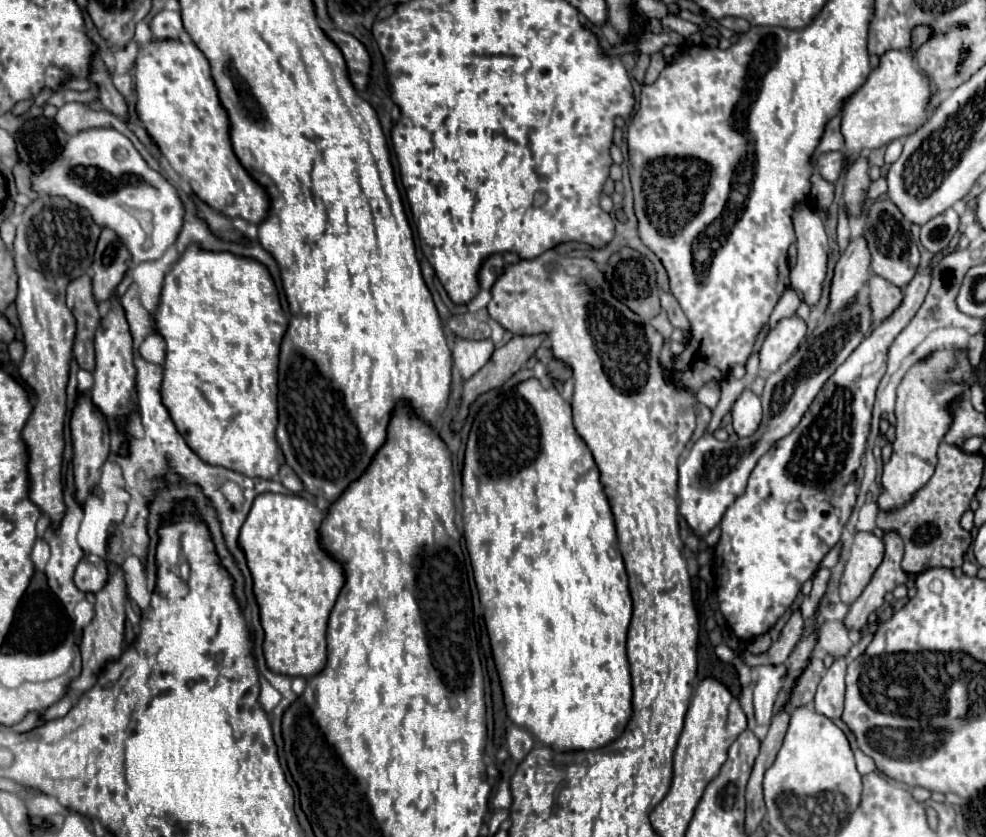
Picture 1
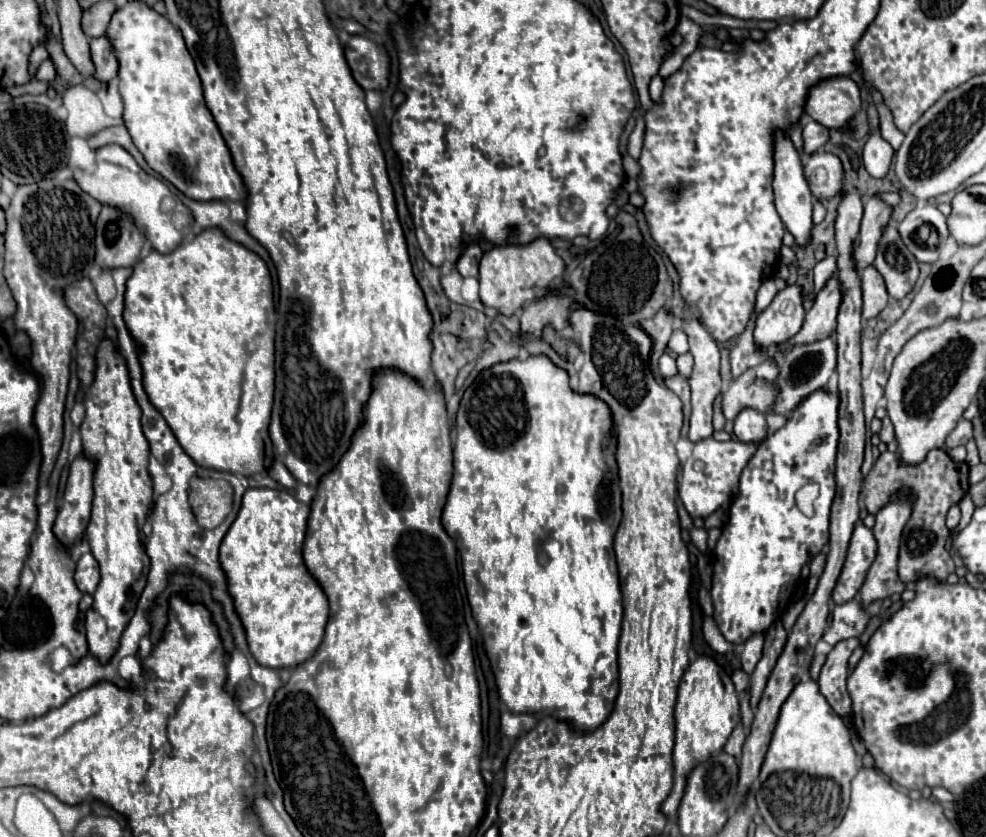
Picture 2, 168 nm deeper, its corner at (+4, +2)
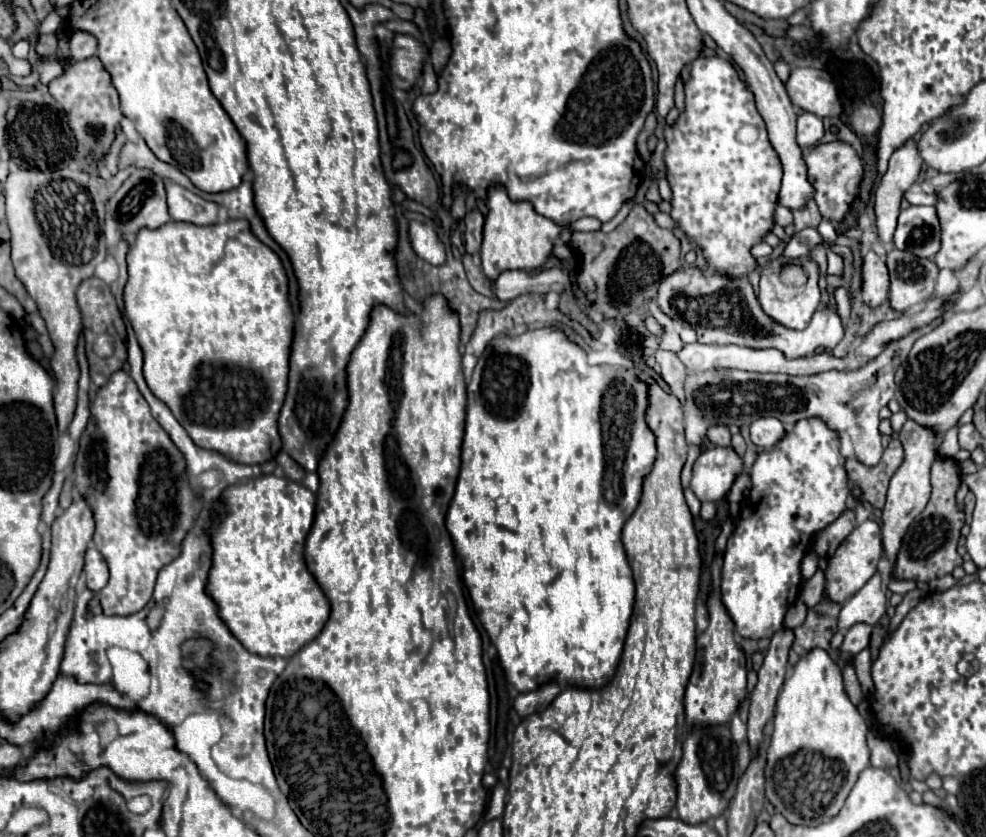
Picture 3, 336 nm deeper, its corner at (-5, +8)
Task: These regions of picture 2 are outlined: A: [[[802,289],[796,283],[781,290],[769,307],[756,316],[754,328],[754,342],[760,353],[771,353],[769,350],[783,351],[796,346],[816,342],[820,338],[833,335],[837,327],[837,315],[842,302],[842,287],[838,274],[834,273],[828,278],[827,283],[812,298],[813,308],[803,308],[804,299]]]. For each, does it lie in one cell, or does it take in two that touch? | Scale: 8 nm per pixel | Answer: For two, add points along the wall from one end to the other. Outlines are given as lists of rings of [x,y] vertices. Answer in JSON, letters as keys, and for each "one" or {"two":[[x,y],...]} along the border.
{"A":{"two":[[807,308],[804,320],[798,331],[781,344],[778,349]]}}

